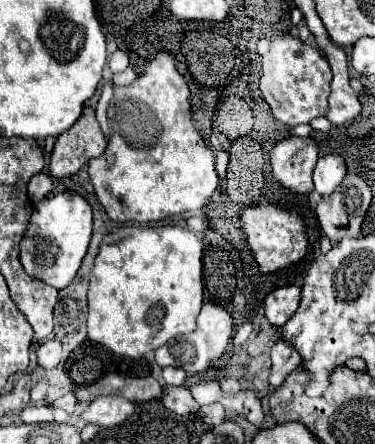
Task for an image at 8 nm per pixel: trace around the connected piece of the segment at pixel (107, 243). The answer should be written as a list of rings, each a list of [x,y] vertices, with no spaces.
[[[153,224],[146,226],[122,226],[114,232],[110,232],[102,244],[100,244],[100,252],[94,260],[94,268],[92,268],[92,274],[90,274],[89,288],[88,288],[88,338],[92,342],[98,342],[102,346],[106,346],[108,350],[112,350],[114,354],[118,356],[124,356],[124,358],[142,358],[146,352],[150,350],[156,350],[160,348],[162,344],[166,344],[170,338],[178,336],[178,334],[188,334],[188,332],[194,332],[196,330],[196,318],[200,314],[200,308],[202,308],[204,300],[204,279],[203,279],[203,257],[205,250],[204,242],[202,242],[202,236],[197,236],[193,231],[186,227],[180,227],[171,224]]]

